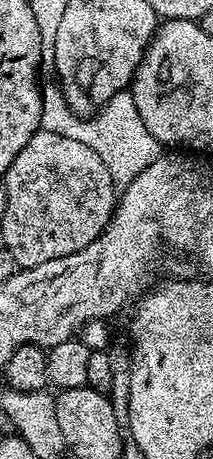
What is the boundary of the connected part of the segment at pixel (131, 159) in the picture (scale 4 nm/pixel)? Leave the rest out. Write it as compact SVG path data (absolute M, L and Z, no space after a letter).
M45 86L42 91L40 126L50 133L62 133L62 137L74 137L74 141L90 145L90 149L102 157L102 165L106 165L112 185L117 189L131 185L134 177L142 173L142 169L146 169L162 155L162 145L146 129L132 96L128 93L117 94L112 102L99 108L94 117L81 117L68 108L68 102L64 100L59 86Z

